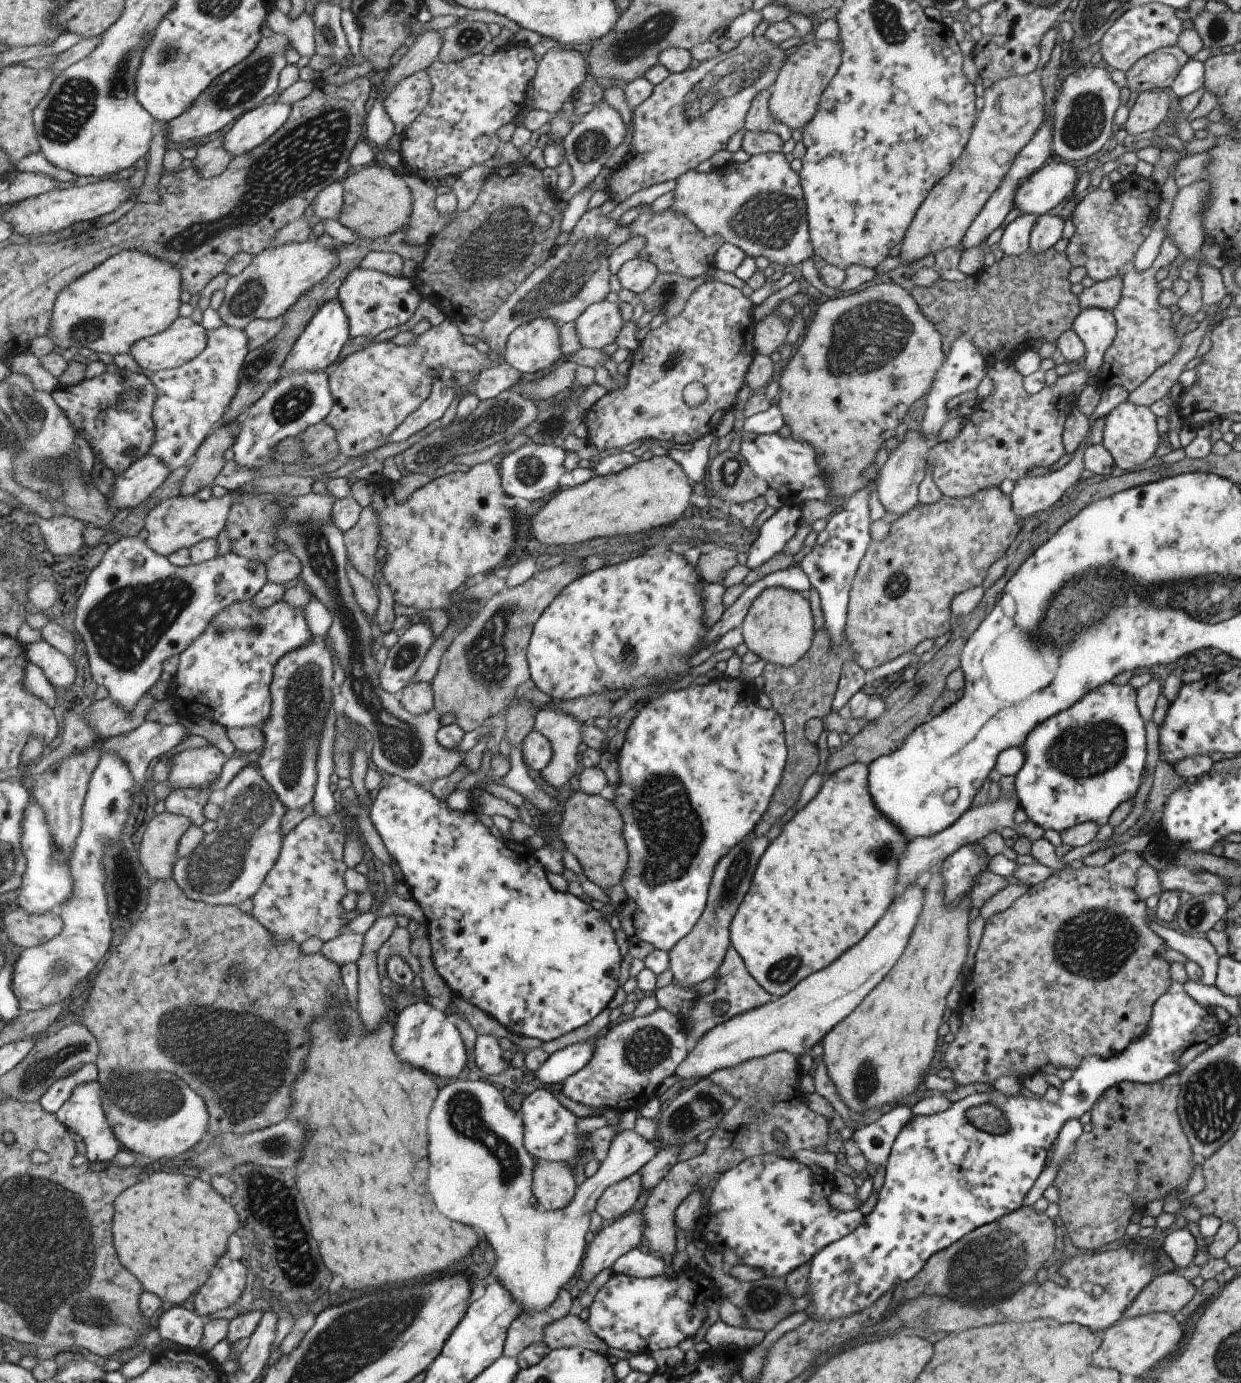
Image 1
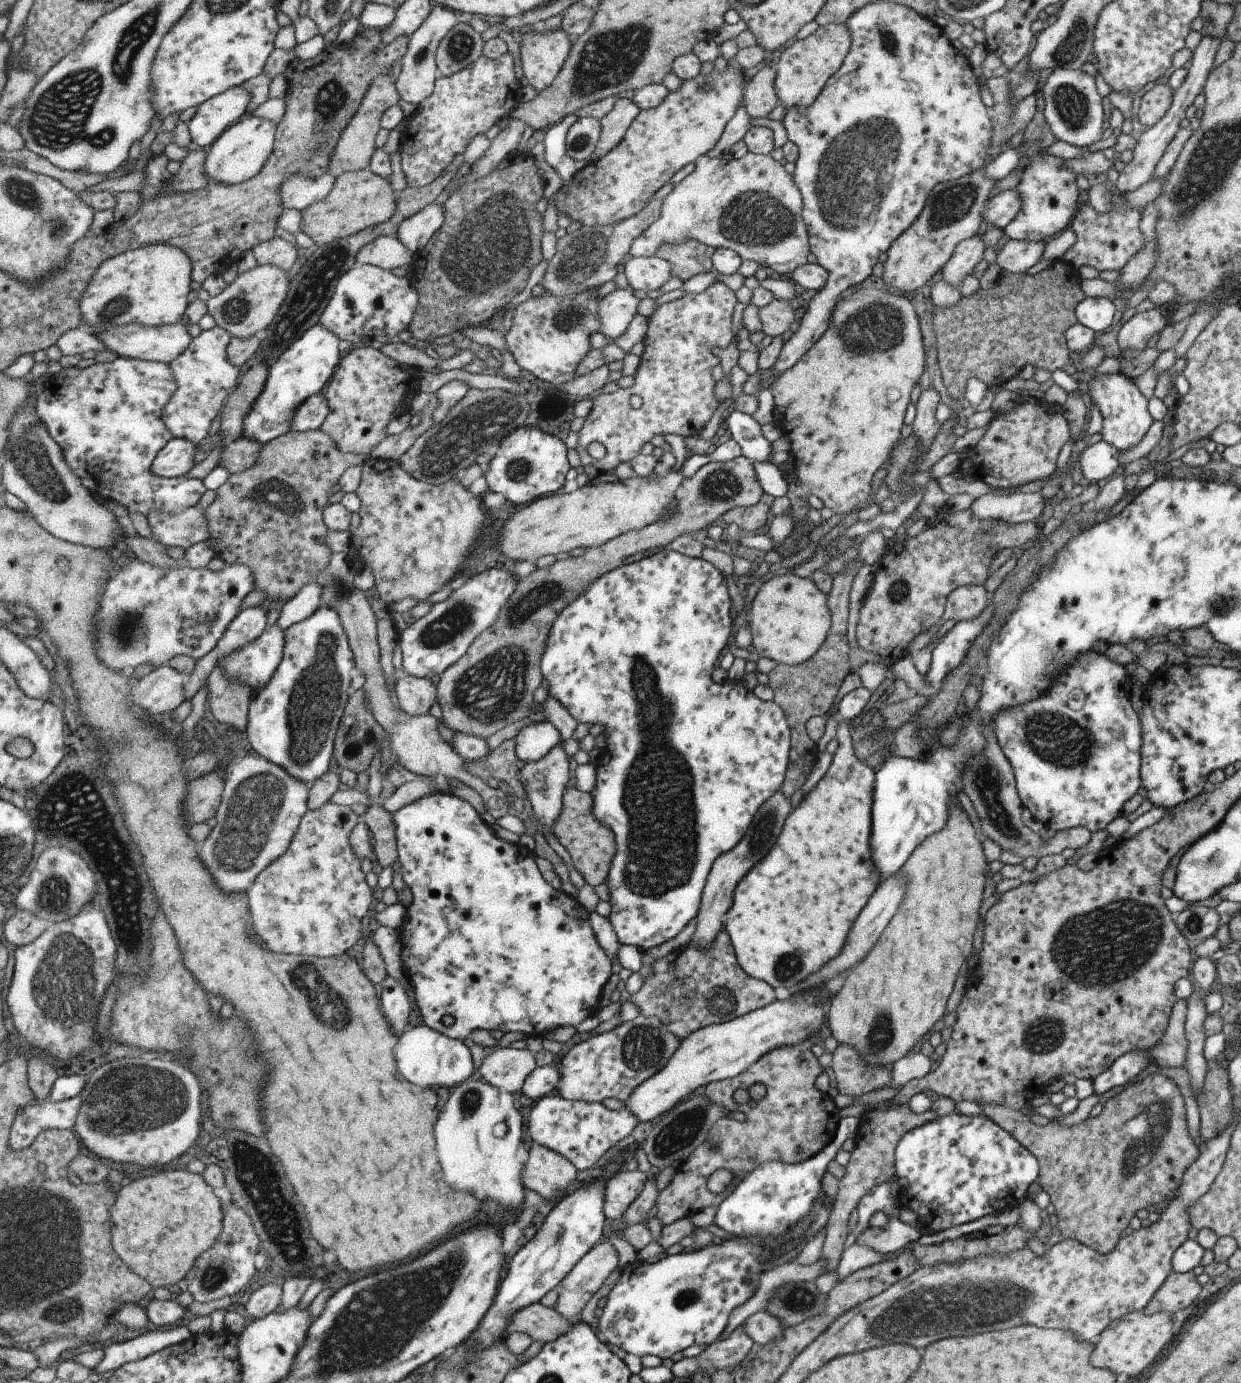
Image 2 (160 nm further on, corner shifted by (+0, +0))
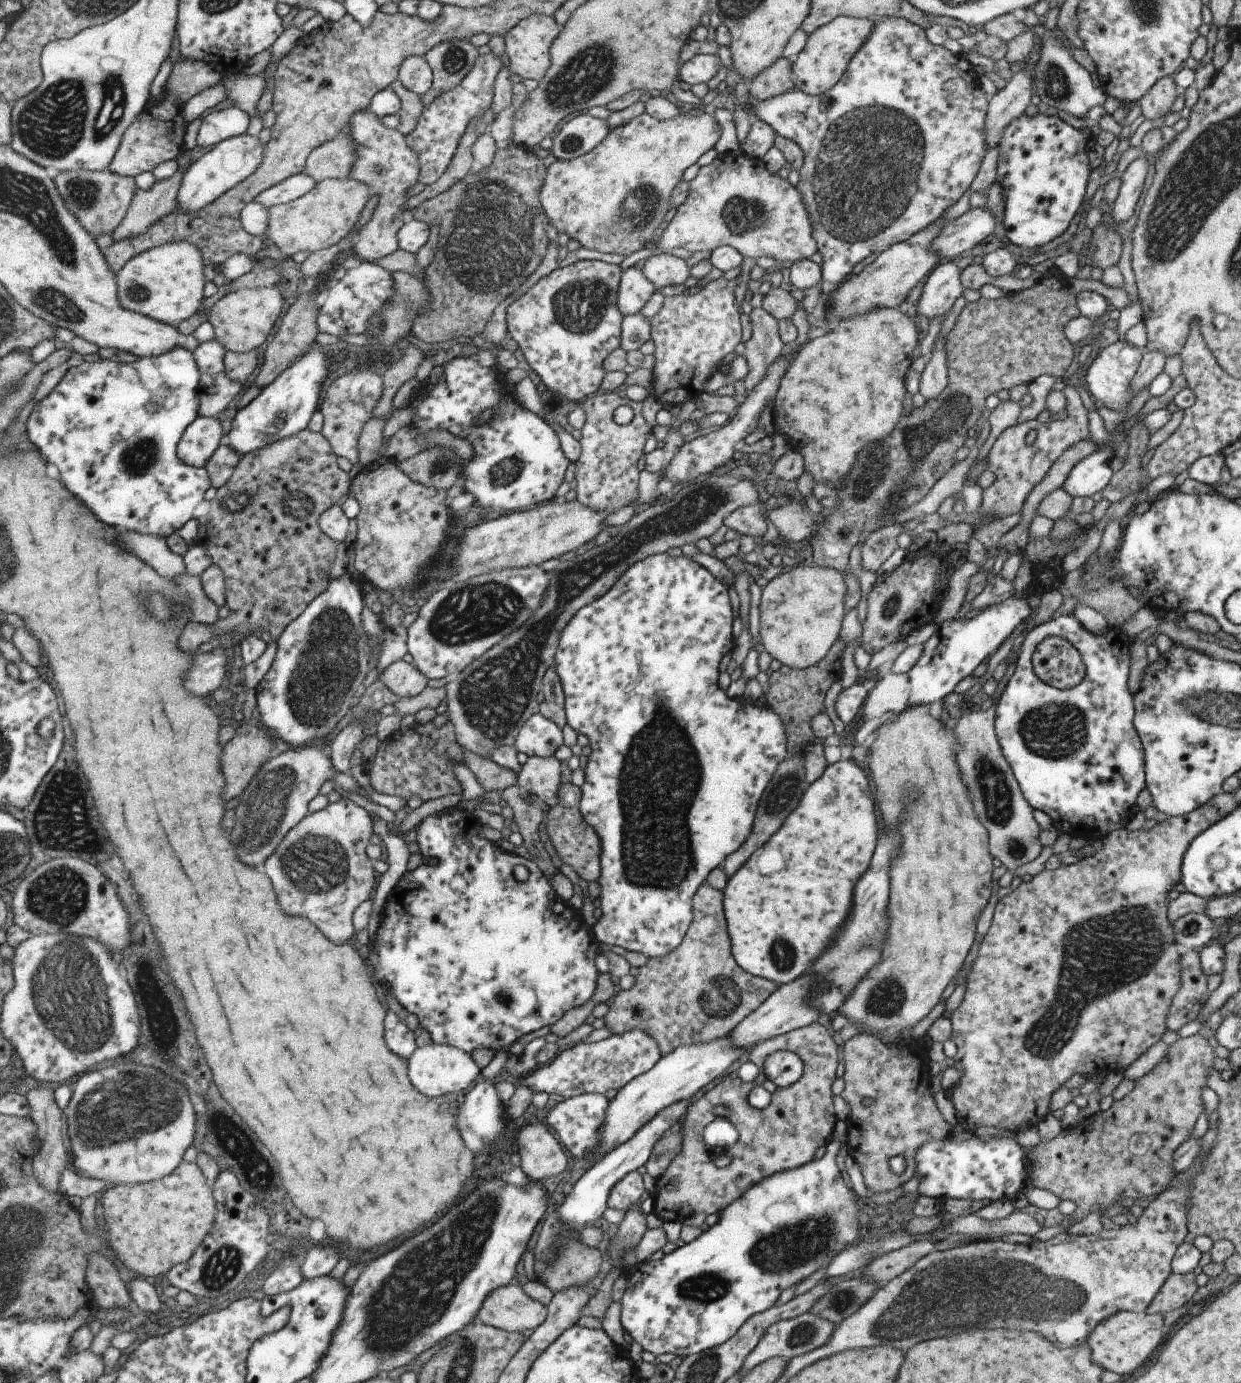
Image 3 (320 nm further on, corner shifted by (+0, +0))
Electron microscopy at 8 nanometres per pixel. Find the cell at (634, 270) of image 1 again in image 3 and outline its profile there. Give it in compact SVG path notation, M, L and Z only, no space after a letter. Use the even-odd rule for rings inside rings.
M671 253L653 255L640 264L645 278L653 284L655 290L683 285L689 276L690 267L687 263Z

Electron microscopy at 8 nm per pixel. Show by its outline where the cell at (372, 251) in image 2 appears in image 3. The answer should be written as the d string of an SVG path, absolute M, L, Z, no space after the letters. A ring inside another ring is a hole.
M370 108L363 111L357 111L352 116L347 128L350 137L356 145L356 159L350 172L352 179L361 181L363 184L371 186L373 195L378 195L378 205L374 209L374 213L370 221L359 231L358 241L353 248L356 255L359 255L363 262L379 262L382 258L392 255L400 249L400 241L398 240L398 232L408 224L411 217L411 210L406 209L408 206L409 190L413 190L413 186L417 186L420 182L421 163L418 154L408 145L408 137L399 129L391 129L385 126L385 122L381 120L379 115L371 112Z

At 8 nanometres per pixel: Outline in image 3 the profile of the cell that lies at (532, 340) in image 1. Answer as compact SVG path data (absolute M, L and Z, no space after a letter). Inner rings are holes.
M597 259L575 260L541 277L507 308L508 332L518 344L531 370L539 376L540 382L551 394L571 404L582 402L589 394L597 392L602 378L607 374L602 364L606 356L620 346L623 315L616 307L619 281L619 265Z

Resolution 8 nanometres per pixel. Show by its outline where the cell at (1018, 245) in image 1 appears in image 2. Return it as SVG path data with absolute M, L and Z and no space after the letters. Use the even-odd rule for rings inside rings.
M1037 153L1023 165L1023 172L1014 190L1020 198L1020 209L1002 232L1004 238L1043 243L1068 228L1079 206L1079 188L1073 173L1067 171L1063 159Z

